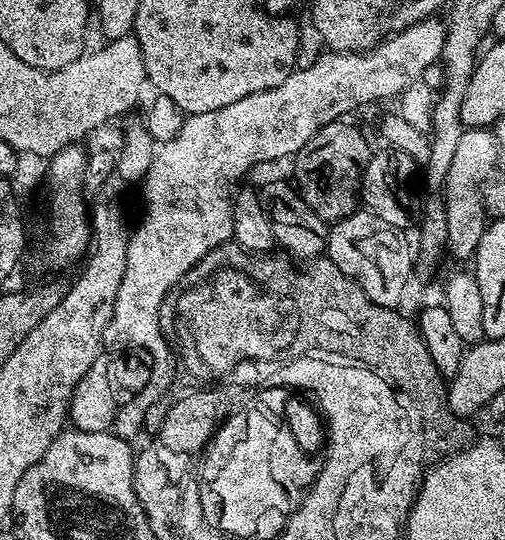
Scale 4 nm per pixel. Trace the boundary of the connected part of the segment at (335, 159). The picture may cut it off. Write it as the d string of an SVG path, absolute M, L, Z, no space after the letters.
M325 122L319 131L310 138L308 147L297 153L293 164L293 176L295 187L300 192L303 202L311 206L311 210L326 225L332 226L337 221L347 218L359 208L359 189L361 186L361 170L367 166L371 155L371 147L365 141L365 136L353 124L349 122Z

